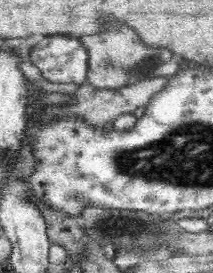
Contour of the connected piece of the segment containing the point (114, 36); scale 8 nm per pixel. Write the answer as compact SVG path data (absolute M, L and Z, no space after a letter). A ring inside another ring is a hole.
M109 25L105 33L99 35L85 35L79 39L88 51L87 73L88 83L97 89L121 89L135 85L145 79L173 77L181 68L178 59L173 59L171 53L163 51L160 47L147 47L143 45L129 27L121 27L121 31L115 31L115 27Z

